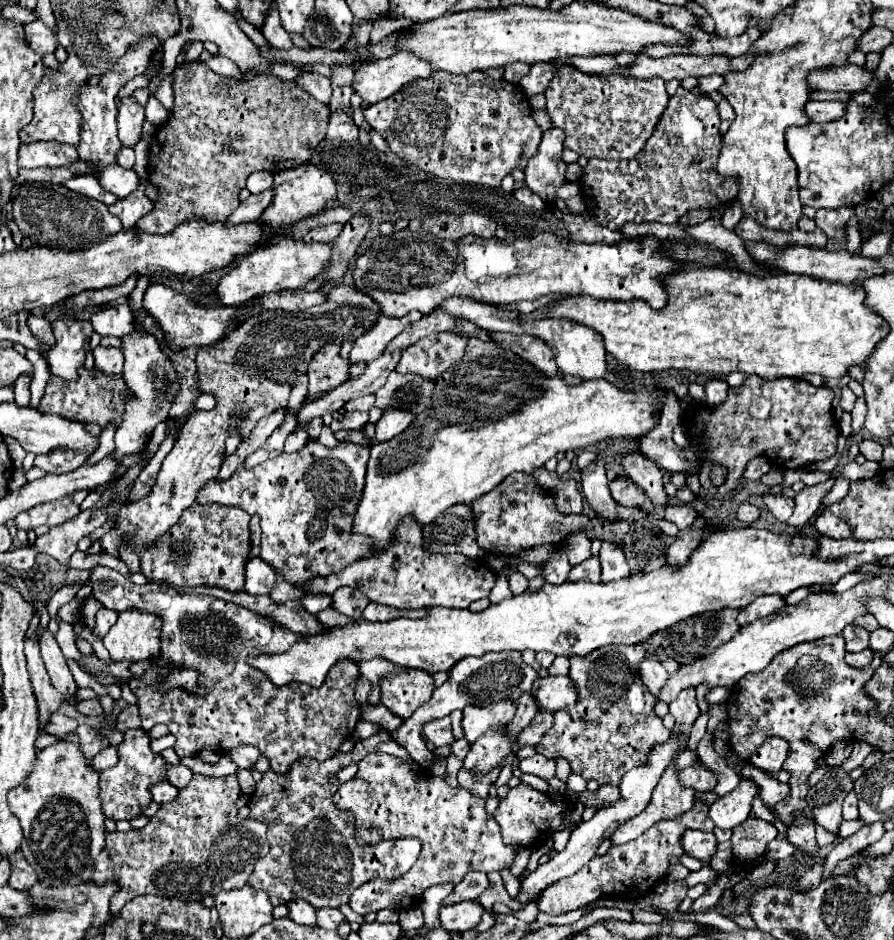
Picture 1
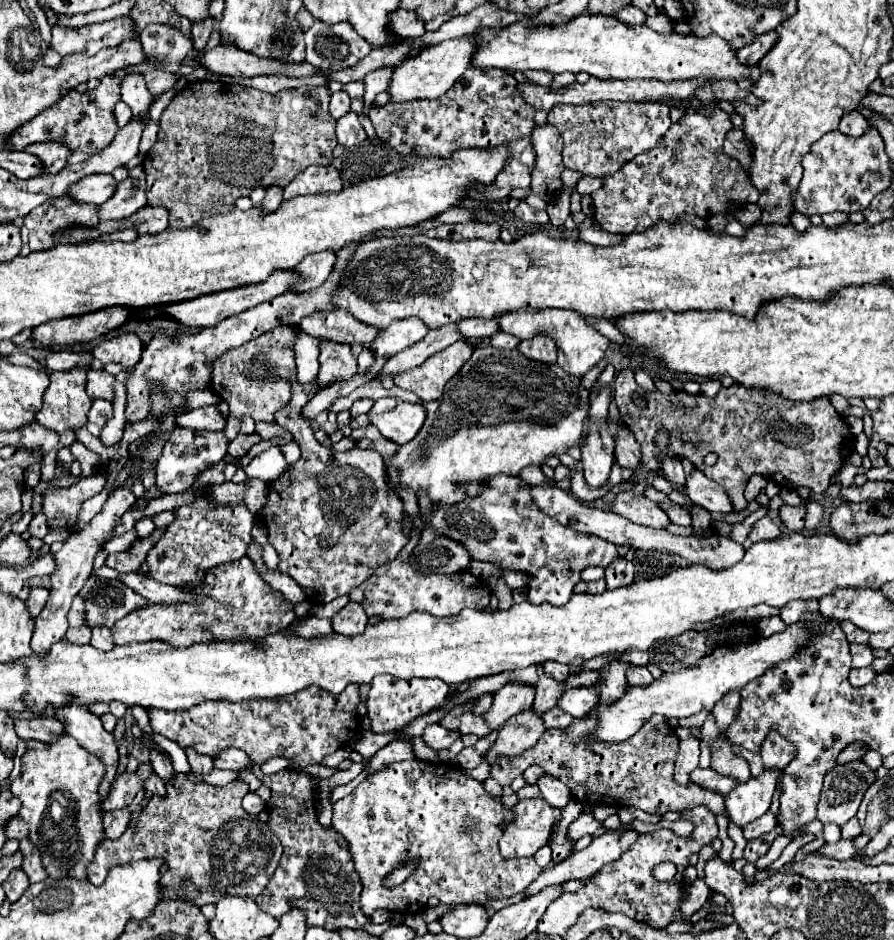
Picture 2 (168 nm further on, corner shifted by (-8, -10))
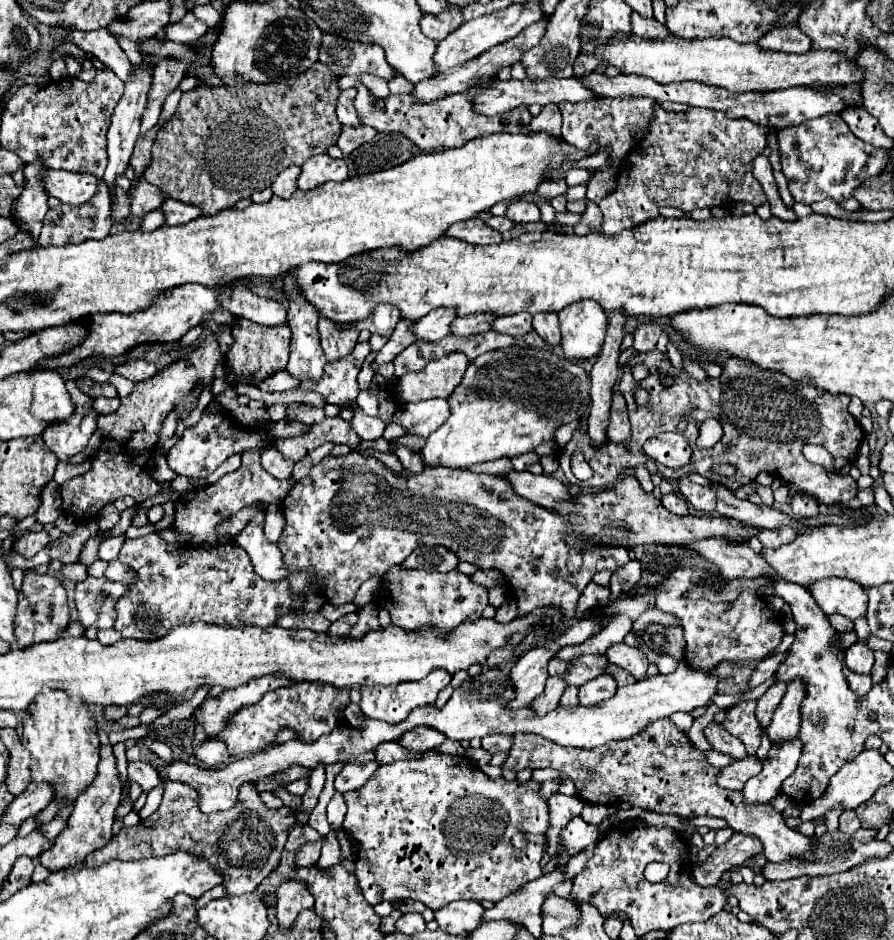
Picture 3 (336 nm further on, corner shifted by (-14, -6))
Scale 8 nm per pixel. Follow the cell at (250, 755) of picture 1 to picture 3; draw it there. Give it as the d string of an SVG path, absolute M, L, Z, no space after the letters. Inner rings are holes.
M206 739L204 743L200 743L200 747L192 749L192 755L206 767L218 767L218 765L226 763L230 757L226 751L226 743L218 741L218 739Z

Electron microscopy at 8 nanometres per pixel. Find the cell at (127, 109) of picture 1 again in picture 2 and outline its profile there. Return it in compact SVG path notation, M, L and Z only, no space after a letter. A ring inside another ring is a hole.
M128 75L128 79L124 79L122 101L132 109L132 121L142 119L144 123L148 123L146 117L148 117L148 107L152 105L152 97L148 93L142 75Z

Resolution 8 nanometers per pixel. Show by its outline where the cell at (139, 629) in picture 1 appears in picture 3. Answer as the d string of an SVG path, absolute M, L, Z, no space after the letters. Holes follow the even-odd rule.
M152 533L138 539L126 539L118 559L136 573L136 581L128 585L126 595L122 595L116 603L118 615L114 621L114 629L122 637L152 641L152 639L168 635L178 625L188 625L194 621L228 625L228 627L254 625L254 627L266 629L274 625L278 617L290 613L290 607L294 603L302 601L302 599L294 599L294 595L286 591L286 581L270 583L270 581L264 581L260 575L256 575L252 569L250 557L234 541L228 541L216 547L196 547L196 545L168 543L160 535Z

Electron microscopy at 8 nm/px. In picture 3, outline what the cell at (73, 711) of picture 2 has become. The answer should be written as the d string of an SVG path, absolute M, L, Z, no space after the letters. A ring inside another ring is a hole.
M98 731L100 737L100 763L98 763L98 775L96 779L78 795L76 803L74 803L74 813L68 819L66 829L56 837L54 847L40 853L38 861L40 865L44 865L50 873L82 863L86 859L88 853L102 849L110 839L112 839L112 823L114 823L114 811L120 803L120 791L122 785L116 787L118 773L116 773L116 765L114 765L114 755L112 755L112 745L108 743L108 735L104 731Z

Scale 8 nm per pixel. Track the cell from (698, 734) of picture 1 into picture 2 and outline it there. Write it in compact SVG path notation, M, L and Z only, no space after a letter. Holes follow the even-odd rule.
M732 693L732 695L726 695L724 699L720 699L720 703L716 703L716 707L712 709L712 715L714 715L714 721L716 721L720 733L724 733L736 719L738 705L740 705L740 693Z

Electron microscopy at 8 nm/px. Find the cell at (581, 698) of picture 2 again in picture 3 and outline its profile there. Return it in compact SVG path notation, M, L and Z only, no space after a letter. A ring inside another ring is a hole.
M600 675L598 679L584 683L580 687L580 703L582 705L596 705L604 699L610 699L614 695L614 691L618 689L618 683L612 675Z

